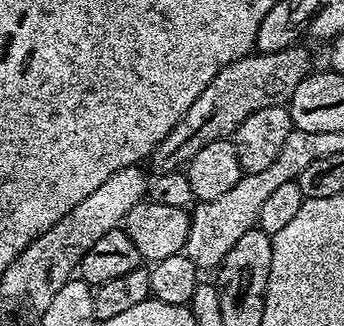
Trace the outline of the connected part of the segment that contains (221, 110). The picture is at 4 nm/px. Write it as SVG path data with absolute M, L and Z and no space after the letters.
M294 44L272 54L252 52L221 68L221 72L217 72L217 76L209 80L205 92L201 92L201 96L197 96L197 100L189 104L189 112L185 112L185 116L177 120L169 136L165 136L165 140L157 144L149 159L149 166L152 166L150 169L155 174L160 174L186 167L205 144L213 144L213 140L218 138L231 138L245 116L261 112L261 108L287 106L297 84L301 84L301 80L305 80L313 70L311 54L301 45Z

